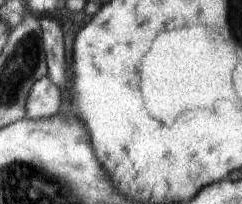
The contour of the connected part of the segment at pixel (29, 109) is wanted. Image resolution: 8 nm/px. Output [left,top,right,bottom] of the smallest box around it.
[26,76,61,120]

